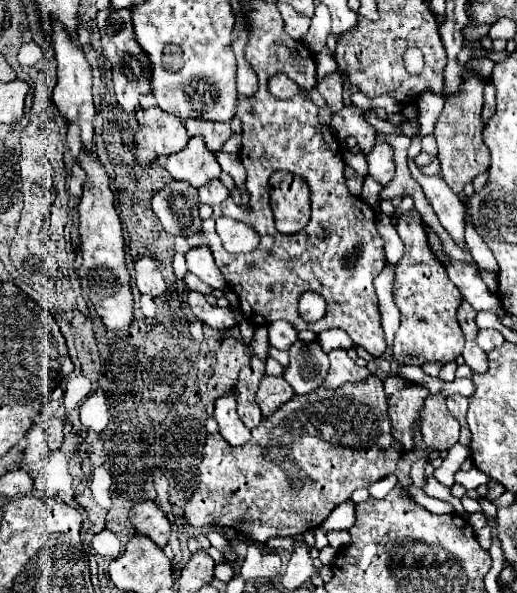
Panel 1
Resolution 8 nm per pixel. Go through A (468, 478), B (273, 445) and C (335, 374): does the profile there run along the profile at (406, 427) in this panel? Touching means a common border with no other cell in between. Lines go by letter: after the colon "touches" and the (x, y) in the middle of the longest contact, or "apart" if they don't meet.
A: apart
B: touches (392, 426)
C: apart

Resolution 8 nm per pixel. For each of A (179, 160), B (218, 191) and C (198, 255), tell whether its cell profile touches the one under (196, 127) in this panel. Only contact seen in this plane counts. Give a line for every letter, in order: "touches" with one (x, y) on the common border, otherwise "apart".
A: touches (204, 144)
B: apart
C: apart

